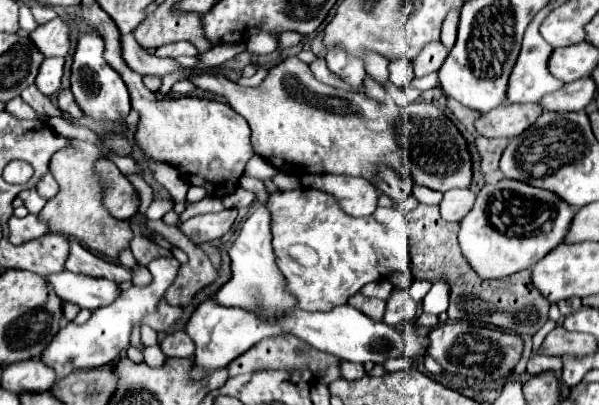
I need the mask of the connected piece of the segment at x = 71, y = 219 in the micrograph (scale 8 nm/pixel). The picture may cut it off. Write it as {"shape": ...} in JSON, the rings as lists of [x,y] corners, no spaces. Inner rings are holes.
{"shape":[[[78,139],[70,141],[68,147],[52,155],[50,171],[60,185],[60,193],[44,205],[44,209],[38,213],[38,219],[48,225],[48,231],[78,237],[78,241],[88,249],[118,259],[118,253],[130,247],[134,235],[128,221],[110,217],[110,213],[102,207],[102,185],[98,179],[94,179],[92,171],[92,165],[98,157],[102,157],[102,153],[96,145]]]}

